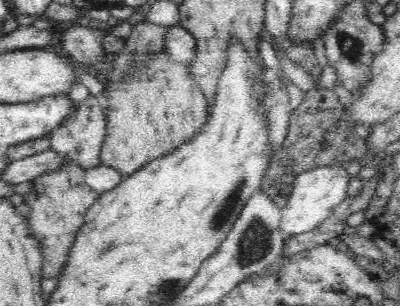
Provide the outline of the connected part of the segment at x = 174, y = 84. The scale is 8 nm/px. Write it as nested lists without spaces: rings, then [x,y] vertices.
[[[161,51],[153,55],[154,59],[147,64],[135,64],[119,83],[111,83],[104,91],[107,129],[104,144],[100,153],[100,165],[112,167],[124,177],[133,175],[143,169],[147,163],[169,155],[181,147],[187,140],[193,139],[206,127],[208,105],[201,88],[190,75],[189,67],[175,62],[169,53]]]

